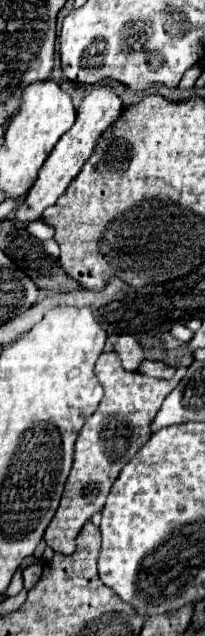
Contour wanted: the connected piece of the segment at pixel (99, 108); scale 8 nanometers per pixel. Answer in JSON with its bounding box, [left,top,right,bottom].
[16,83,122,221]

